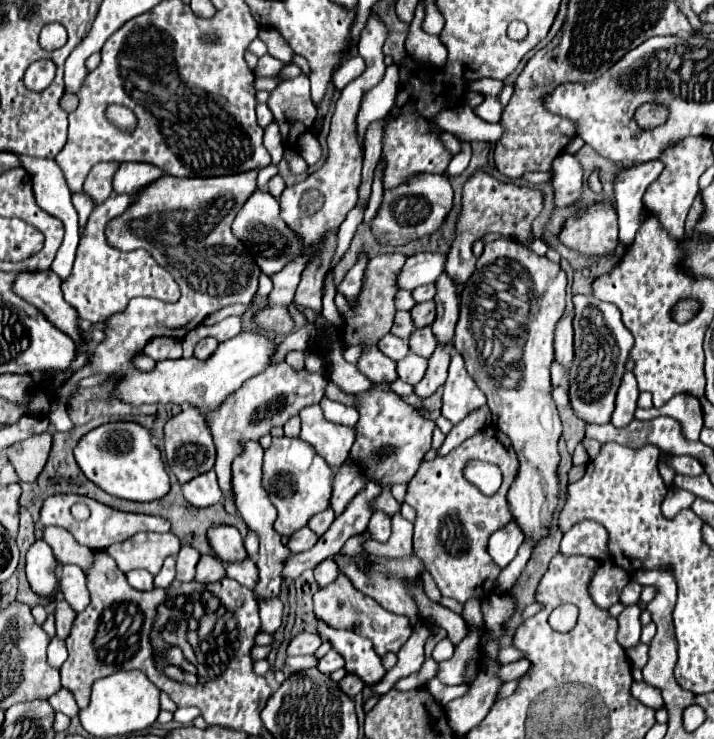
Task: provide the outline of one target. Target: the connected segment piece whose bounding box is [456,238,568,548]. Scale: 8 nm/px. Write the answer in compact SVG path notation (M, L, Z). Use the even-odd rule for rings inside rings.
M498 238L494 242L488 242L484 246L482 256L478 258L478 272L468 280L462 300L460 300L460 320L456 324L456 350L464 356L466 368L470 376L476 380L480 390L484 390L488 398L488 406L492 412L492 424L498 426L514 444L516 456L518 456L518 474L506 494L508 506L512 512L514 522L524 534L524 540L532 542L532 548L536 548L542 540L548 538L550 526L552 526L552 514L560 500L560 480L558 480L558 464L560 464L560 452L558 452L558 440L562 436L562 422L558 416L558 408L552 400L552 384L550 384L550 364L554 360L554 326L564 314L564 300L566 300L566 272L560 268L560 264L548 260L546 256L538 256L526 246L522 246L516 240L510 238ZM500 260L512 260L518 262L532 280L530 292L518 292L508 290L508 294L520 296L516 300L500 300L496 296L490 296L480 290L480 278L492 276L492 266Z

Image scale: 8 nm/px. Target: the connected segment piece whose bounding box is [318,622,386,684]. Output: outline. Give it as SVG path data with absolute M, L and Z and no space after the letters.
M318 622L318 632L324 640L332 644L336 652L344 656L346 670L358 674L366 684L378 684L386 676L382 658L378 658L372 642L368 642L366 638L354 632L334 630L324 622Z

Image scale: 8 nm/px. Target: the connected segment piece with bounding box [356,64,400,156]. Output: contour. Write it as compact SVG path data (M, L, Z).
M392 64L386 68L384 78L374 88L364 92L362 104L360 104L360 110L356 116L356 134L358 134L360 148L362 148L362 156L364 156L364 130L368 128L370 122L374 122L376 118L382 118L390 112L399 82L399 67Z

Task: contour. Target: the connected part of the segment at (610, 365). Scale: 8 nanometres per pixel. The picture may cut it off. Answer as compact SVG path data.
M574 296L574 362L568 376L570 408L582 422L604 424L614 412L614 398L634 338L620 320L620 310L594 296Z

